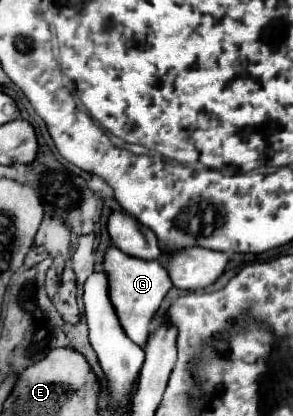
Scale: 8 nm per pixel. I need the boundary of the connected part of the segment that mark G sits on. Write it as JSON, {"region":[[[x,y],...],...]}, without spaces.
{"region":[[[109,246],[103,256],[103,272],[109,274],[109,298],[115,306],[119,322],[125,334],[139,346],[145,344],[149,336],[149,324],[157,308],[161,306],[165,294],[173,288],[169,274],[165,272],[163,264],[157,260],[139,260],[133,256],[123,254],[115,246]]]}

